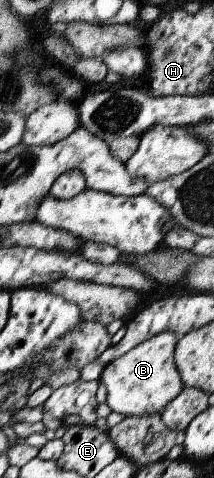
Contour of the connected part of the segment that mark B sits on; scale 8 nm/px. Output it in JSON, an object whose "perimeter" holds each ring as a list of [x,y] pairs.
{"perimeter":[[[163,331],[138,344],[119,358],[104,366],[99,382],[107,389],[106,403],[113,412],[128,416],[153,416],[181,394],[184,384],[175,366],[175,345],[178,338],[172,332]]]}

